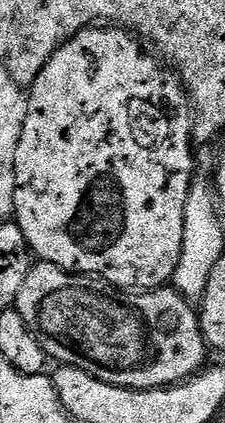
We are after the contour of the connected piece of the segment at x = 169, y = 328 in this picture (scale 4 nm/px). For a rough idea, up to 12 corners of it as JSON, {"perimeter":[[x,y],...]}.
{"perimeter":[[38,261],[16,309],[55,364],[157,391],[208,363],[199,312]]}

